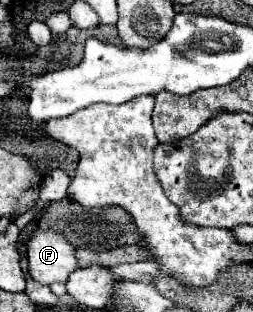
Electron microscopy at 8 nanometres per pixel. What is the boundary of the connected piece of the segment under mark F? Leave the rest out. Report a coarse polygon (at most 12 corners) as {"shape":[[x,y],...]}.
{"shape":[[52,230],[28,244],[28,276],[50,286],[78,268],[74,246]]}

